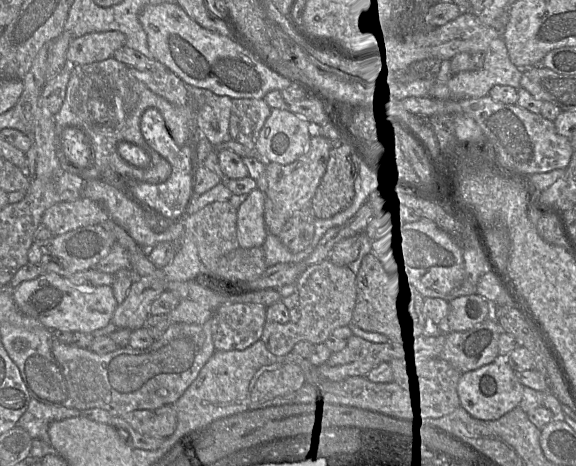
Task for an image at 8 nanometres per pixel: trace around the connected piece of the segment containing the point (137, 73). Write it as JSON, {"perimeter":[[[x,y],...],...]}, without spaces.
{"perimeter":[[[129,67],[129,73],[170,103],[177,106],[189,105],[185,83],[169,69],[150,72]]]}

